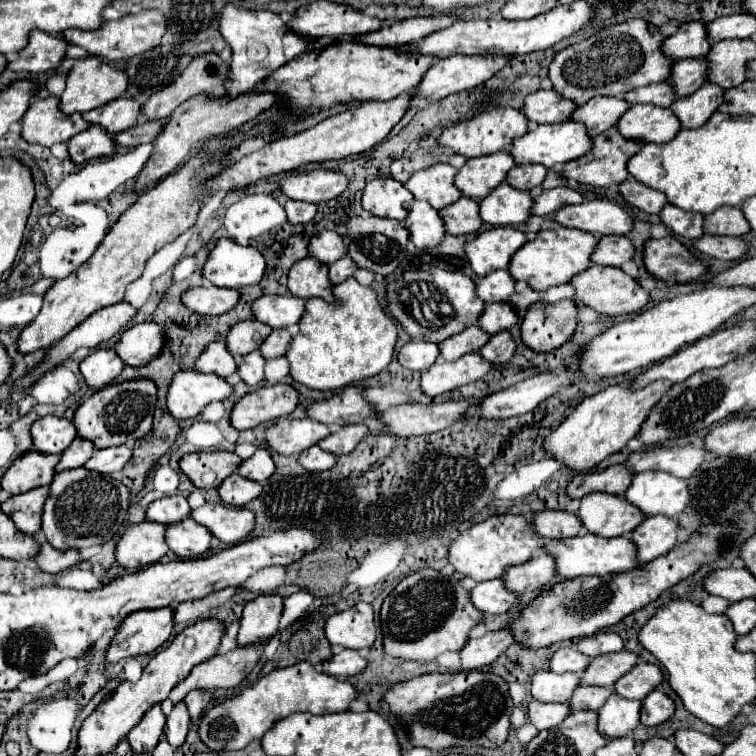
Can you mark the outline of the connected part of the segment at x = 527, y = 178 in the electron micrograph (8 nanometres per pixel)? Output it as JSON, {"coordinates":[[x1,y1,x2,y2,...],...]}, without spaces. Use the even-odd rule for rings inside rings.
{"coordinates":[[524,164,524,166,514,166,508,172,506,182,522,190,532,190,544,182,544,176,546,176,546,168,542,168,542,164]]}

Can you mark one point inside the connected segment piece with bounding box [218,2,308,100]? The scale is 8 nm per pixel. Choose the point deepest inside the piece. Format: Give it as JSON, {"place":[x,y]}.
{"place":[261,43]}

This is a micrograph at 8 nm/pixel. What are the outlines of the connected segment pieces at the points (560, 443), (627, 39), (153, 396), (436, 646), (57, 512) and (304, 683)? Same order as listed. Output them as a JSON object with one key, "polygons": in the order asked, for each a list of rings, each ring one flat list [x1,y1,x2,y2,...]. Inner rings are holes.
{"polygons":[[[658,380,638,392,626,392,626,384,628,382,610,386,578,404,574,412,544,438,544,452,552,454,560,464,564,464,570,470,588,472,596,464,600,464,608,454,622,450,628,444,628,440,638,434,642,420,646,420,646,412,650,412,652,404,658,402,658,396,662,396,662,392,670,388,670,384]],[[642,18,600,30,588,40,568,46,554,56,550,64,550,80,554,90,582,106,594,96,604,94,624,98,622,94,634,88,664,82,670,78,672,70,672,60,668,60,668,56,662,52,664,38,666,36,658,30,658,26,650,24,648,28,648,22]],[[148,378,128,380,120,384,110,384,96,394,92,394,74,414,74,426,80,436,94,440,96,448,108,448,126,444,130,440,138,440,152,430,152,418,156,410,158,388]],[[420,568,406,576,384,600,380,610,380,626,384,636,384,652,406,660,430,662,448,650,462,650,472,628,482,620,482,612,474,608,470,592,462,588,456,576,440,574,432,568]],[[84,466,58,472,50,484,50,496,44,504,42,532,56,550,86,548,86,546,102,544,106,538,112,538,114,534,118,534,126,518,128,502,130,502,130,490,110,474,86,470],[108,512,110,512,110,520,108,520,110,528,106,530,104,528,106,520,102,518,102,514,108,514]],[[298,662,288,668,272,670,268,676,258,680,254,686,246,688,242,694,210,708,200,720,198,734,210,750,228,754,242,750,252,740,260,740,278,720,294,712,310,712,310,714,346,712,354,698,356,698,356,688,348,680,342,682,334,676,326,676,310,662]]]}

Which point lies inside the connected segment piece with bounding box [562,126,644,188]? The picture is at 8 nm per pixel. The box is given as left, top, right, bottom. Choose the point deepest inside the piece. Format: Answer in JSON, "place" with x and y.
{"place":[605,166]}

